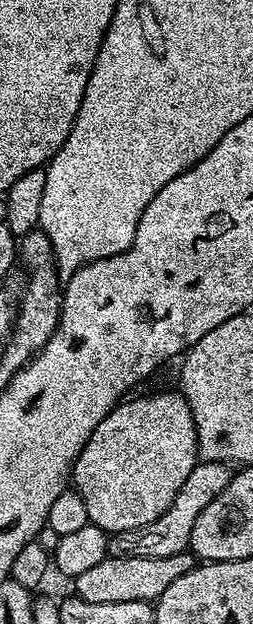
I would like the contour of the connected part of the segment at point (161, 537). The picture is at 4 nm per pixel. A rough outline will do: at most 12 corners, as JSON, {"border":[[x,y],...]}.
{"border":[[202,460],[156,522],[110,536],[111,556],[169,558],[224,494],[231,465]]}

